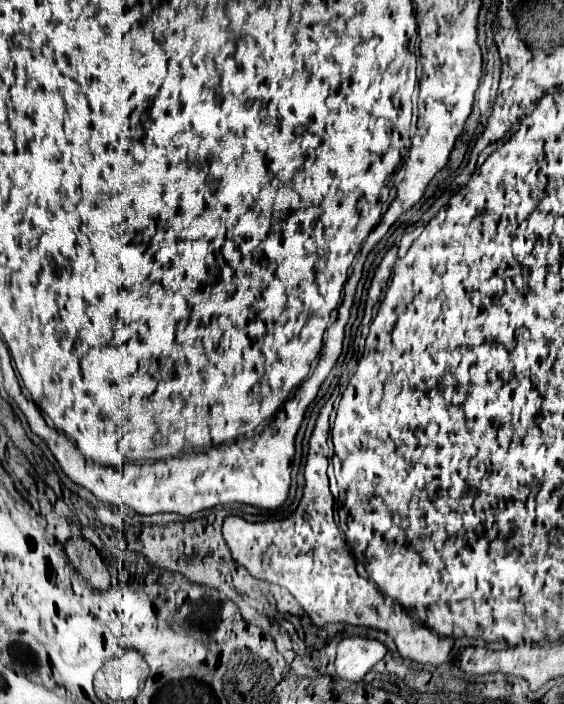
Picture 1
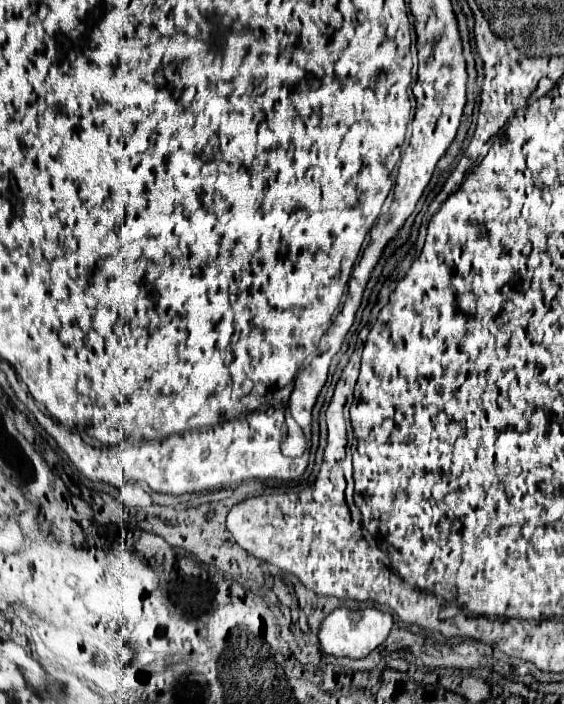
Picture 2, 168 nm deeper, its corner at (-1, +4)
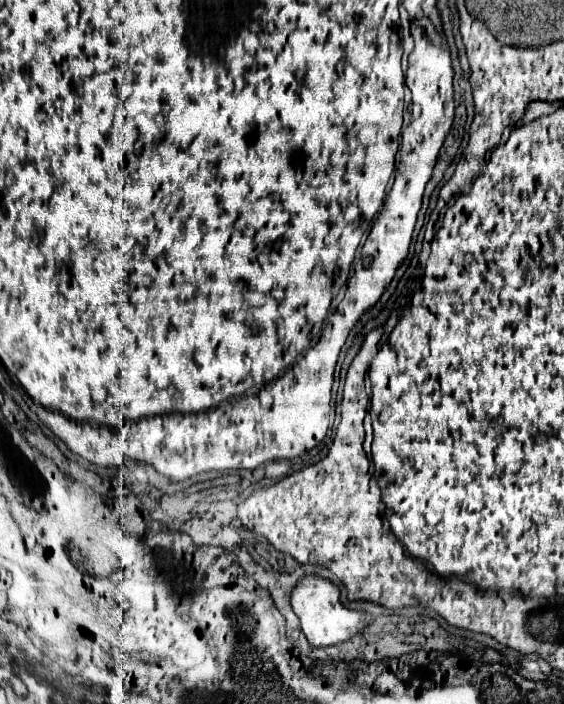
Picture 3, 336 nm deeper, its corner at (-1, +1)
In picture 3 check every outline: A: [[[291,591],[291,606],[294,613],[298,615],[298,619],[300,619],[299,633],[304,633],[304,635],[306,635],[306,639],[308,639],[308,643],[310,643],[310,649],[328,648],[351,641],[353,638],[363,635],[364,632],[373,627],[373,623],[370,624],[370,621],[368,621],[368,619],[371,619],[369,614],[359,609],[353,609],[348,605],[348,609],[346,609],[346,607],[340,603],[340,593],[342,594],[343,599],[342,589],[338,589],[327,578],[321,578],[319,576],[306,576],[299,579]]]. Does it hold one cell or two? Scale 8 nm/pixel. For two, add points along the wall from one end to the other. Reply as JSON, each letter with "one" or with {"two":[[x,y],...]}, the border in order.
{"A":"one"}

